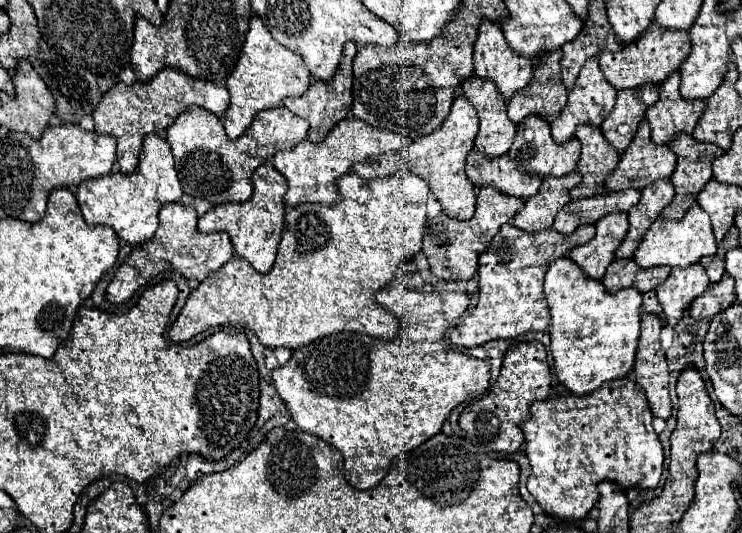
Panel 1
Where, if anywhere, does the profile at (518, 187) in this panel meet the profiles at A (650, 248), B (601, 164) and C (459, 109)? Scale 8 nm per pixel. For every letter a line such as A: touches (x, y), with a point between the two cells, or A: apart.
A: apart
B: apart
C: touches (466, 173)

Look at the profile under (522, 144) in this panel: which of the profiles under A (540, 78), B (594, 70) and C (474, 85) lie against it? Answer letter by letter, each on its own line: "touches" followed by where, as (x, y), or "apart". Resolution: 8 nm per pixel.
A: touches (538, 114)
B: touches (554, 139)
C: touches (513, 138)

